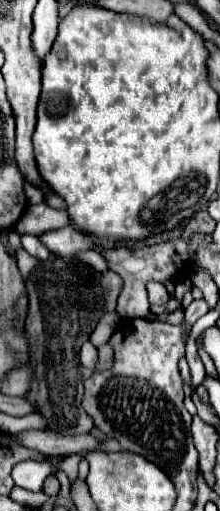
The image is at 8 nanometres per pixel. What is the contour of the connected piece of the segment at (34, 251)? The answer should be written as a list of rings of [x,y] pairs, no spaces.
[[[24,234],[21,236],[22,247],[32,256],[45,261],[51,257],[51,252],[40,243],[38,236]]]

